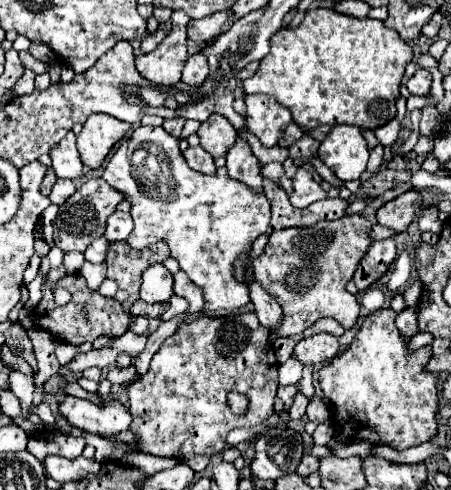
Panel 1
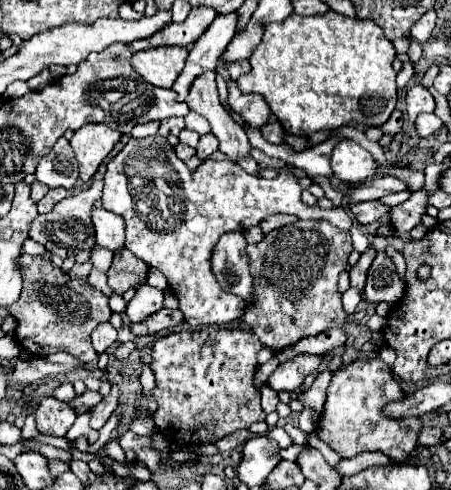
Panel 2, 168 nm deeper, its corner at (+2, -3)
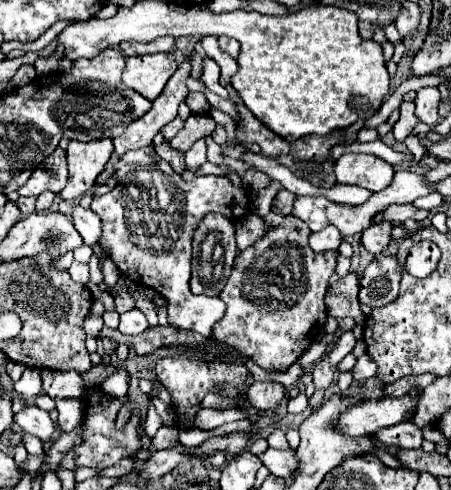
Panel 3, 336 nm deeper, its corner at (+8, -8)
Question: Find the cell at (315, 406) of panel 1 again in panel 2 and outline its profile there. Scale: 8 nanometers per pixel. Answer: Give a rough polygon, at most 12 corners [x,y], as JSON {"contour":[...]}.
{"contour":[[332,371],[316,377],[312,387],[298,395],[298,401],[322,413]]}

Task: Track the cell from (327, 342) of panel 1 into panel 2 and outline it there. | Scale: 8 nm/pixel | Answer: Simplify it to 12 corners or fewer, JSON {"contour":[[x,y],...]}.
{"contour":[[300,353],[270,375],[274,391],[294,391],[324,361]]}

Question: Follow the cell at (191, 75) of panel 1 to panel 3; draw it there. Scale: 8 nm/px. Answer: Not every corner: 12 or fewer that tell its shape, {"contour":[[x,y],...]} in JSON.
{"contour":[[190,92],[186,104],[194,114],[210,108],[202,92]]}

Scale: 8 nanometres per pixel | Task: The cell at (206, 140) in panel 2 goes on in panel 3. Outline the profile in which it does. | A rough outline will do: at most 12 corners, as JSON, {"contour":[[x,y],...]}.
{"contour":[[198,142],[184,154],[186,170],[198,172],[206,162],[206,142]]}

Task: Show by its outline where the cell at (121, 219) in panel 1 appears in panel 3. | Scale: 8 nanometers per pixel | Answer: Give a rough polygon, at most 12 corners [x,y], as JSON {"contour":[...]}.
{"contour":[[75,207],[72,222],[85,244],[98,244],[102,224],[91,209]]}

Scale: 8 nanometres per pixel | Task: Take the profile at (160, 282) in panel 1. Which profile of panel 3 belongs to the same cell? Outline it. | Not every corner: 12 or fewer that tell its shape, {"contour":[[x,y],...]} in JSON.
{"contour":[[138,308],[120,314],[120,330],[136,336],[148,328]]}

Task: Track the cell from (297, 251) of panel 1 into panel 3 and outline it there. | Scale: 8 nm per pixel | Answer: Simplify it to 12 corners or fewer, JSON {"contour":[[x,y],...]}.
{"contour":[[286,216],[236,256],[210,338],[286,372],[324,330],[336,252]]}

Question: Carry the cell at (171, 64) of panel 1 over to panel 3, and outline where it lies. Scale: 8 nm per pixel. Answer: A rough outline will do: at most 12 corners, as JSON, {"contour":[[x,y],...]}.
{"contour":[[172,54],[128,56],[122,82],[148,100],[176,70]]}

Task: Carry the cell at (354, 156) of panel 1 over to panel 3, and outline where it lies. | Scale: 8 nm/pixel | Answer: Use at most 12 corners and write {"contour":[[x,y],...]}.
{"contour":[[344,154],[340,184],[384,190],[394,168],[374,154]]}

